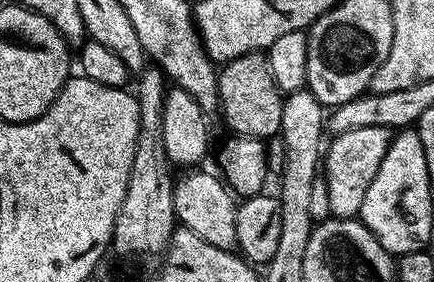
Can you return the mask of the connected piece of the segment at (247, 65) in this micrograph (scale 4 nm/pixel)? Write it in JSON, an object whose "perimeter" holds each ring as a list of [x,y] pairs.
{"perimeter":[[[265,56],[237,57],[221,66],[218,74],[218,105],[231,134],[263,139],[277,134],[280,130],[283,100],[283,94],[279,93],[272,79]]]}

